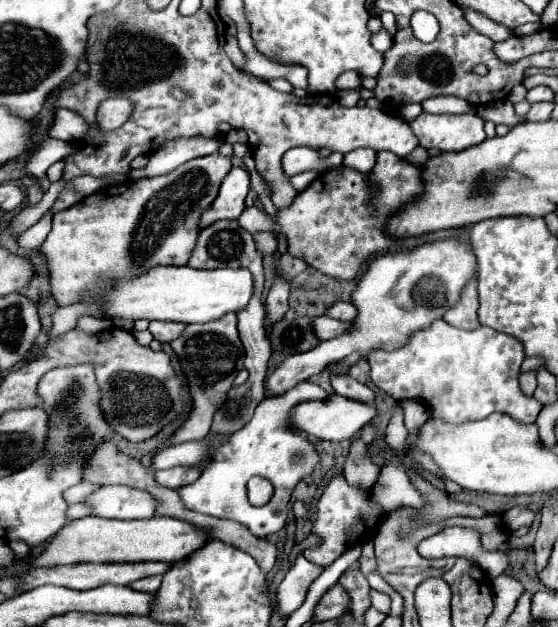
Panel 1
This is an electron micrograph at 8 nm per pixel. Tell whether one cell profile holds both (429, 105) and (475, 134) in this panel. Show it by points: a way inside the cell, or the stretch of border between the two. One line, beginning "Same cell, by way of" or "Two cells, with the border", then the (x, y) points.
Two cells, with the border (424, 111), (435, 115), (467, 114), (474, 112)

